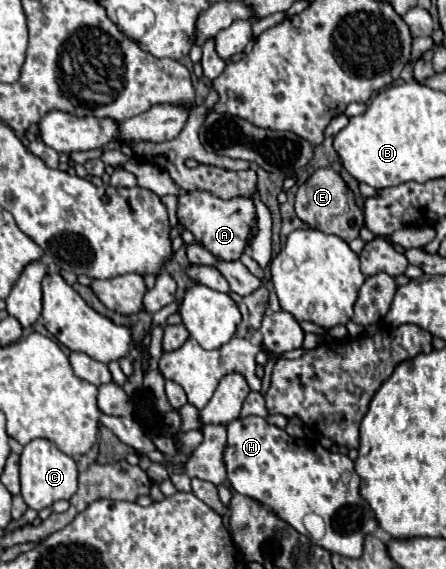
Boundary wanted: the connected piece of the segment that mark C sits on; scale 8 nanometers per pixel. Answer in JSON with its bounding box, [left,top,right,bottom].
[20,439,78,511]

